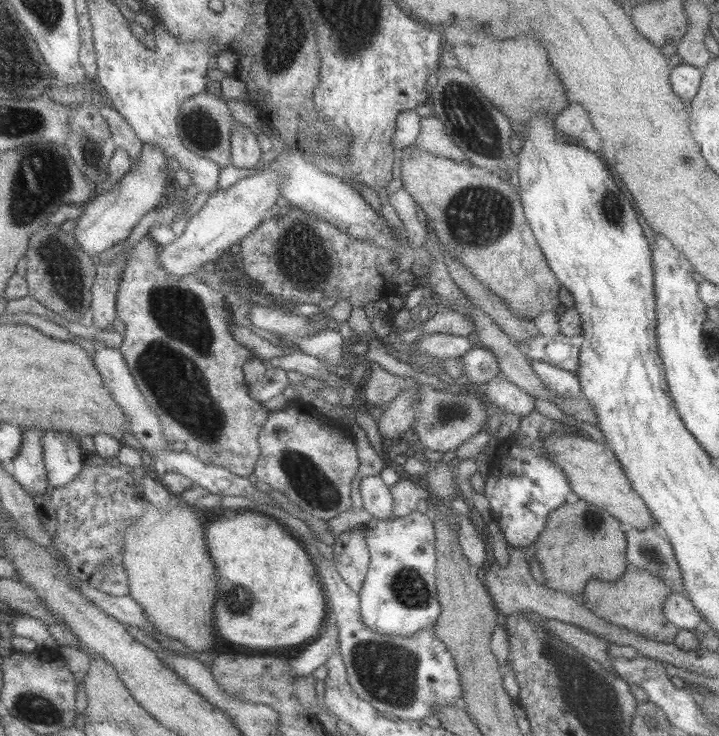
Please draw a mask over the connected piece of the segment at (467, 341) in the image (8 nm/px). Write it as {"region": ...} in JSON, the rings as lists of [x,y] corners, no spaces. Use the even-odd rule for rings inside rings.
{"region":[[[425,333],[415,346],[430,358],[443,361],[445,358],[463,357],[474,346],[474,342],[472,337],[454,336],[452,333]]]}

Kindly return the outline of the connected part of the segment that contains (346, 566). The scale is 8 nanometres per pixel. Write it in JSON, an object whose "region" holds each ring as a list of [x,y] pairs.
{"region":[[[361,525],[356,530],[338,536],[334,544],[334,559],[350,586],[362,592],[373,563],[367,525]]]}

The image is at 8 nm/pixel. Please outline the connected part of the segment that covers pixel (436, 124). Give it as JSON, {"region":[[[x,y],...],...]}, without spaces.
{"region":[[[436,115],[423,119],[423,129],[416,145],[456,162],[467,160],[467,154],[448,136],[444,121]]]}

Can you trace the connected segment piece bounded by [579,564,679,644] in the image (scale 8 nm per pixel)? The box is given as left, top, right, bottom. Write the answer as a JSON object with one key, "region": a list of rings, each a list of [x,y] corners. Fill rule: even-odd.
{"region":[[[628,565],[625,573],[614,582],[590,579],[583,590],[579,601],[606,622],[623,626],[636,631],[650,640],[661,643],[674,643],[679,631],[662,613],[663,600],[670,594],[671,588],[654,574]]]}

